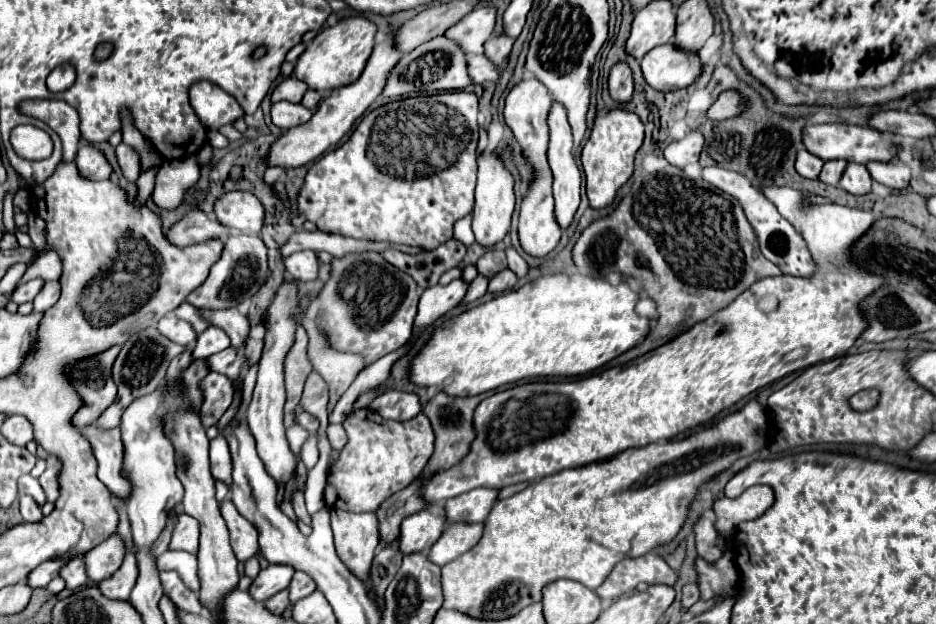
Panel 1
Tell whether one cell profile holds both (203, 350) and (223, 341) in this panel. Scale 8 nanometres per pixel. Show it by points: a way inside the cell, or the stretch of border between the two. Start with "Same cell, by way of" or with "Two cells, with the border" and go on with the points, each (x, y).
Same cell, by way of (205, 351)

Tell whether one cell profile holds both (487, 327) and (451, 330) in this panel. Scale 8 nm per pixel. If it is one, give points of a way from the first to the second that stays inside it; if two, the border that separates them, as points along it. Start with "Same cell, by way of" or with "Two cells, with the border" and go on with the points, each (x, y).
Same cell, by way of (474, 338)

